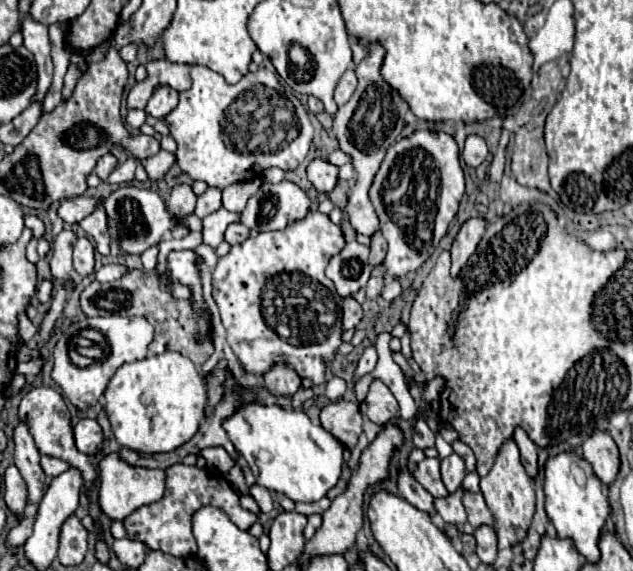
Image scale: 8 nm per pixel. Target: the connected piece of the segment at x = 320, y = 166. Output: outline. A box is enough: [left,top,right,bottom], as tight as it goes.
[307,158,339,194]

